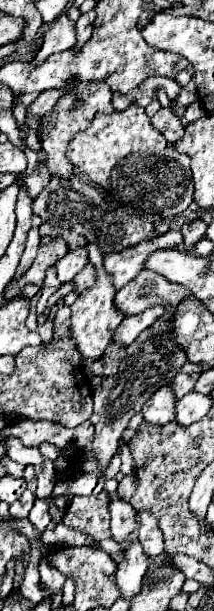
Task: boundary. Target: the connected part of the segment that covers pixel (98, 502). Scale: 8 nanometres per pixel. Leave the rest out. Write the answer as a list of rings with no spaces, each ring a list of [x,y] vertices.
[[[105,490],[97,496],[73,496],[65,510],[63,524],[77,532],[87,534],[101,550],[105,550],[111,556],[115,564],[119,564],[125,552],[111,538],[107,506],[109,506],[109,494]]]

